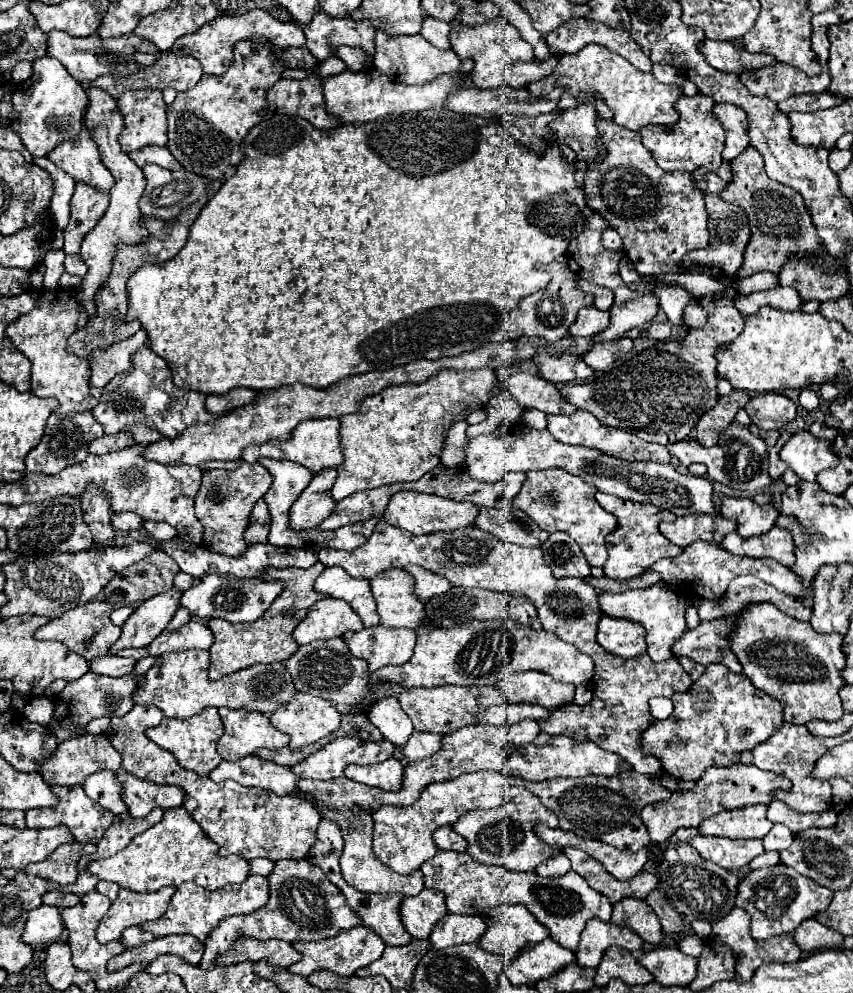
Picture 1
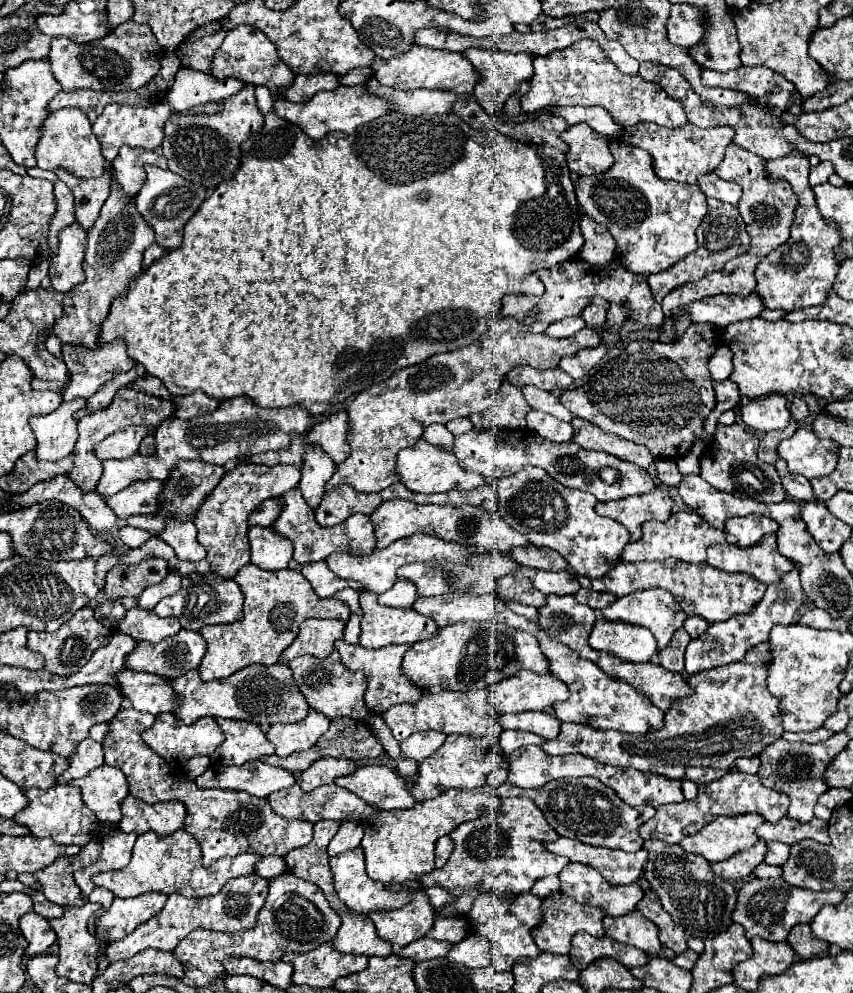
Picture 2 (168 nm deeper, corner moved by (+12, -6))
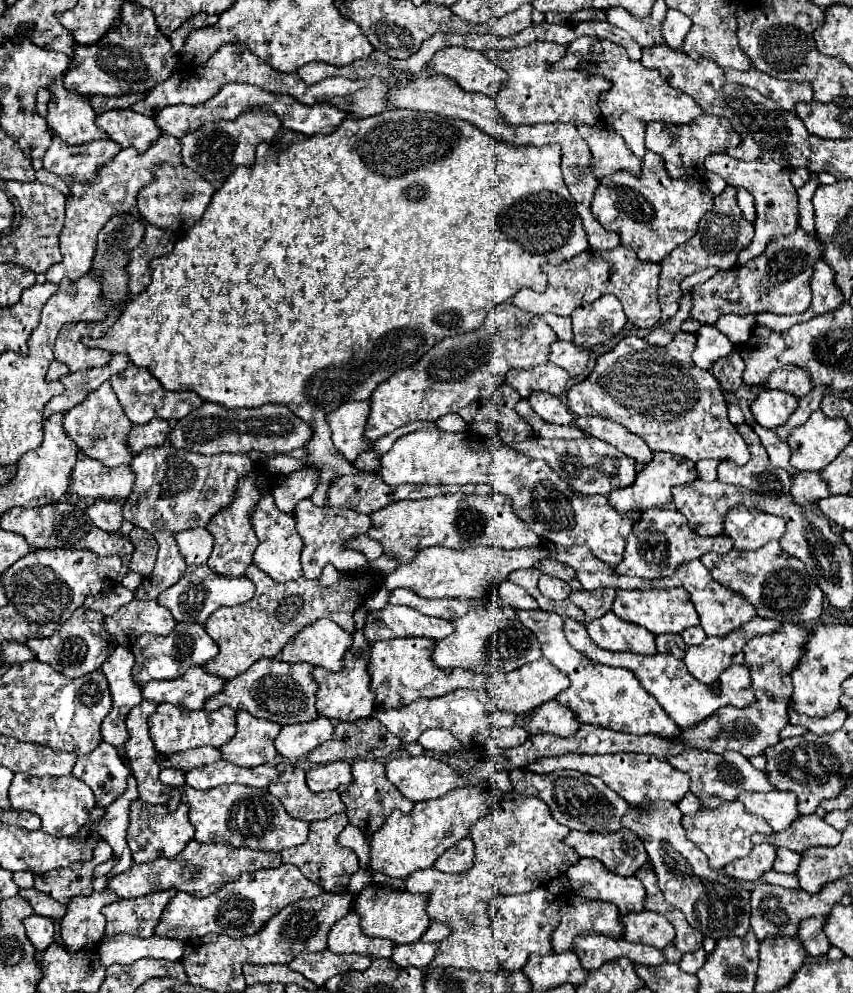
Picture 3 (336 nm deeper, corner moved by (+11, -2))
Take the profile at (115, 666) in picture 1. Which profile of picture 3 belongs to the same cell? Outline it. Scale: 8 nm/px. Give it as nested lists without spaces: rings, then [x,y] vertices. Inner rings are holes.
[[[193,666],[185,670],[181,678],[169,682],[147,682],[141,686],[143,700],[153,700],[157,704],[169,702],[177,708],[187,710],[203,710],[203,702],[221,690],[223,678],[207,674],[201,666]]]

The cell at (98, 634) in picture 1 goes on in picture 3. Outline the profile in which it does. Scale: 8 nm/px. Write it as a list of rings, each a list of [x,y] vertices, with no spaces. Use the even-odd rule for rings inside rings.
[[[81,606],[73,612],[73,616],[61,624],[51,636],[47,638],[29,638],[29,642],[25,642],[35,654],[39,662],[45,662],[49,666],[53,666],[53,670],[69,676],[69,678],[79,678],[85,676],[93,670],[97,670],[101,666],[101,662],[113,652],[113,648],[117,646],[113,636],[103,628],[103,616],[89,610],[87,606]]]

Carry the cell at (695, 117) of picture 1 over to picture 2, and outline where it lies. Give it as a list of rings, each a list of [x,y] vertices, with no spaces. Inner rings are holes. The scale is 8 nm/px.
[[[638,124],[622,132],[622,140],[644,148],[654,158],[654,170],[662,180],[674,180],[684,184],[696,184],[698,176],[716,170],[716,166],[724,158],[724,148],[732,142],[734,130],[730,126],[718,126],[702,130],[694,124],[680,126],[680,128],[662,128],[656,124]]]

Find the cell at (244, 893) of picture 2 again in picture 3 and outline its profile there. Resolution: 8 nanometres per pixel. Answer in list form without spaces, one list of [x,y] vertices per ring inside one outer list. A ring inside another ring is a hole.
[[[281,864],[277,870],[257,870],[253,874],[241,874],[237,882],[227,882],[225,886],[221,886],[221,890],[207,898],[195,898],[185,892],[177,892],[175,898],[165,906],[155,936],[181,942],[205,936],[209,932],[227,936],[251,936],[261,930],[267,920],[291,900],[311,898],[321,892],[321,886],[307,880],[293,864]]]

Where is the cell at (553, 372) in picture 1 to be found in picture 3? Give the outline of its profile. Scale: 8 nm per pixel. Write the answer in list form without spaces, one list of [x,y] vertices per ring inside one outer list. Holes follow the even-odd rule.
[[[543,364],[535,366],[529,370],[509,370],[507,374],[507,384],[513,386],[521,398],[529,396],[529,390],[539,390],[539,392],[549,392],[553,396],[561,396],[567,388],[569,374],[561,370],[559,366],[553,364]]]

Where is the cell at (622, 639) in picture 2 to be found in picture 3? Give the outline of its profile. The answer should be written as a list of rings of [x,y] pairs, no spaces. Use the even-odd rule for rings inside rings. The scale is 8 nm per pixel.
[[[605,612],[601,618],[587,624],[591,640],[611,652],[635,652],[635,654],[655,654],[655,636],[633,622],[617,618],[613,612]]]

